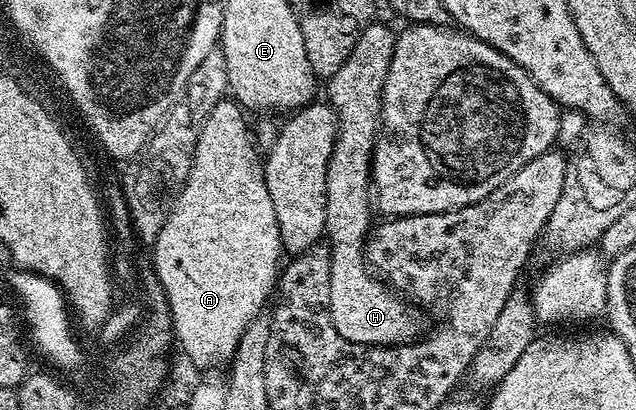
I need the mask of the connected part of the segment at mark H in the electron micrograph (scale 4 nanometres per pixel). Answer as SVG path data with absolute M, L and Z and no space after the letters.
M371 23L363 29L360 39L356 39L356 47L352 47L352 55L328 78L330 98L328 104L334 110L338 120L338 130L334 136L332 155L328 159L326 172L326 232L330 251L330 318L336 331L344 339L361 345L403 345L413 343L423 336L422 321L413 304L407 303L394 289L387 287L372 272L367 262L364 246L372 229L370 209L372 213L372 178L370 161L374 158L374 142L378 140L382 119L382 92L384 79L388 75L388 67L392 63L395 30L386 25Z

